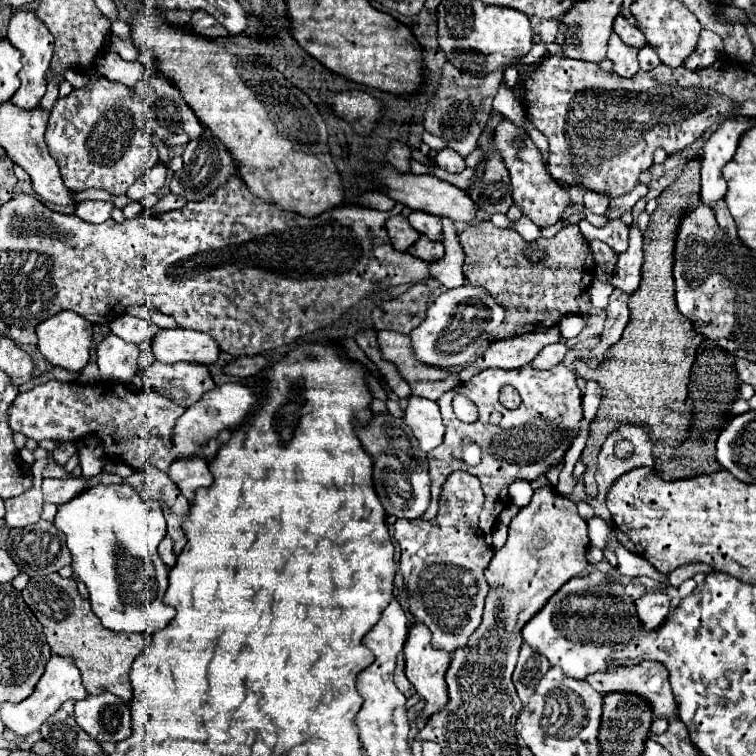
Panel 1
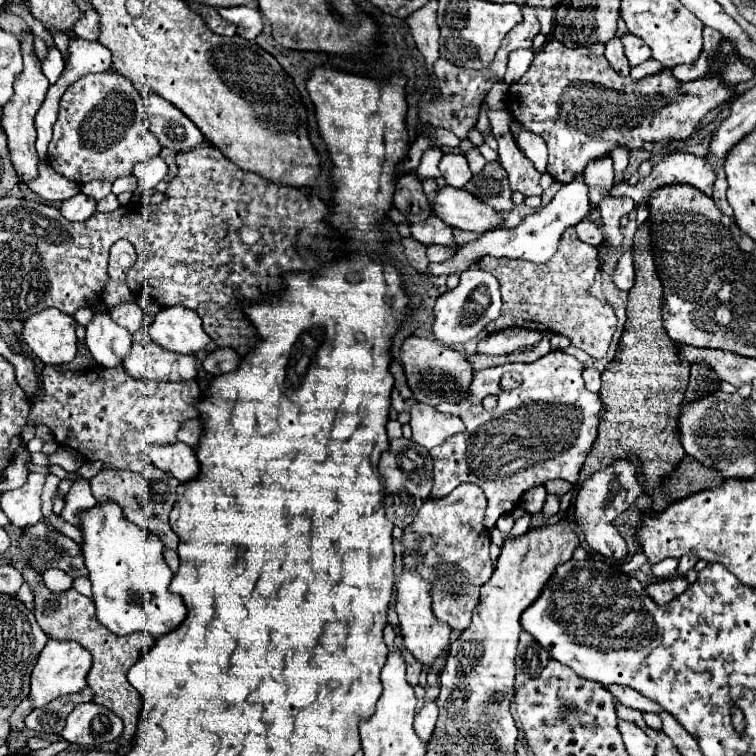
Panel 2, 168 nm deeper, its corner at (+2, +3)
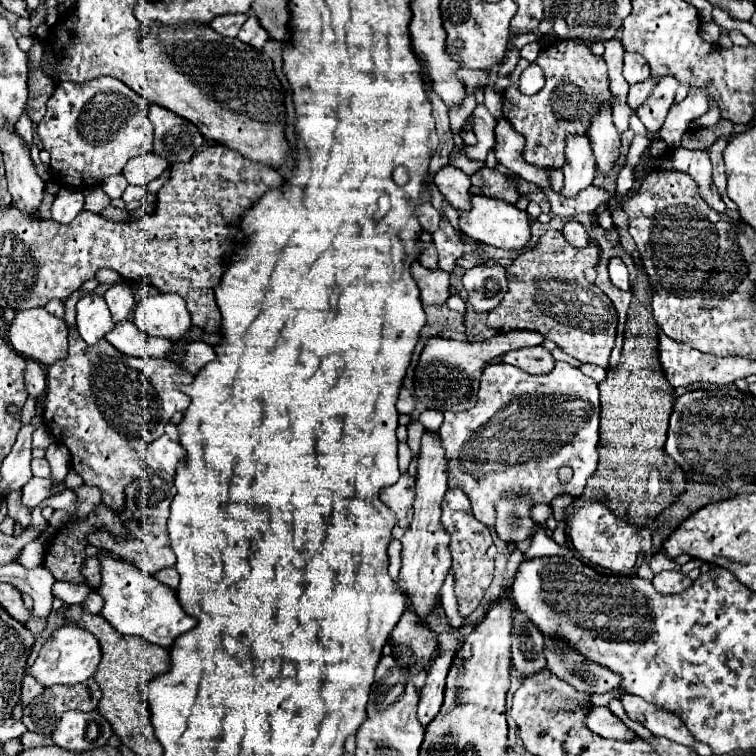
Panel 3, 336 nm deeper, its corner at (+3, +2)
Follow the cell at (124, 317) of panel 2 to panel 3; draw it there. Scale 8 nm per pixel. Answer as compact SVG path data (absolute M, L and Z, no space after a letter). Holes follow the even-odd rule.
M113 284L107 292L105 292L105 302L111 310L113 322L121 324L129 318L133 306L135 306L135 294L127 284Z

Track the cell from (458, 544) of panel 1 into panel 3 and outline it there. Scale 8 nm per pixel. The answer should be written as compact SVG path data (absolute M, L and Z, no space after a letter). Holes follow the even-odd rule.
M447 490L445 498L443 498L443 516L441 516L441 524L447 530L447 534L451 536L449 542L449 552L453 556L453 576L455 576L455 596L457 596L457 604L459 604L459 614L461 616L469 616L483 600L491 580L493 580L493 560L487 556L487 548L493 544L491 540L491 532L489 528L485 528L485 524L481 524L471 510L471 500L465 496L465 492L461 490Z

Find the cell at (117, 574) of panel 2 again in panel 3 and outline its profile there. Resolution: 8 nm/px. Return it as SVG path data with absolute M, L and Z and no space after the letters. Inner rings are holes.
M99 554L97 560L101 562L101 586L97 588L97 594L105 600L101 616L121 634L137 634L153 644L171 648L177 636L189 632L197 624L197 620L181 608L177 590L159 582L155 576L145 574L135 562L109 554Z

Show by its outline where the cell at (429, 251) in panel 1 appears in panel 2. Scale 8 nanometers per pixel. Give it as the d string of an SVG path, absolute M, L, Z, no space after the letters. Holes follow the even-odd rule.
M434 245L434 247L428 247L426 249L426 255L432 263L440 263L440 261L446 261L454 255L454 249L450 247L442 247L442 245Z

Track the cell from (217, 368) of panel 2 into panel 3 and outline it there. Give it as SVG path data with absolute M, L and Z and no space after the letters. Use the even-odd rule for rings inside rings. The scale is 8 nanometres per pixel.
M191 342L187 346L187 352L185 352L185 358L177 364L181 364L187 372L191 374L197 374L205 364L217 360L217 354L215 354L215 348L211 344L205 344L205 342Z

